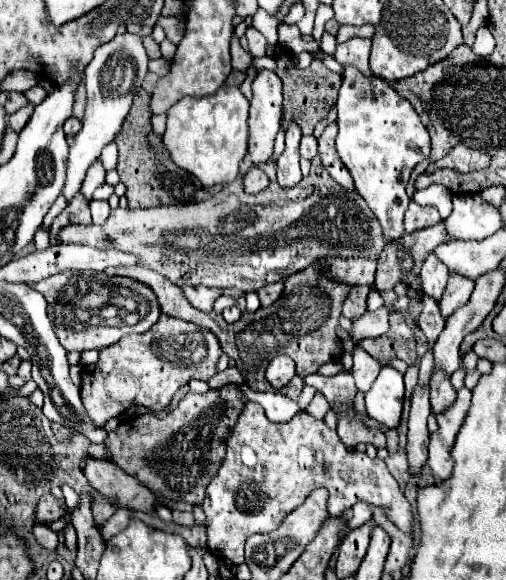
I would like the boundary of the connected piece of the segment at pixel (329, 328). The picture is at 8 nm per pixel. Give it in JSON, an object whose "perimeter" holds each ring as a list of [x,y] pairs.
{"perimeter":[[[314,262],[306,270],[284,278],[284,292],[272,306],[260,308],[254,314],[242,314],[242,318],[236,324],[224,322],[224,318],[216,316],[214,312],[196,310],[184,298],[182,290],[176,284],[172,284],[168,278],[164,278],[162,274],[158,274],[154,270],[148,270],[148,282],[146,284],[156,294],[162,314],[174,316],[180,320],[188,320],[188,322],[194,322],[194,324],[204,326],[204,328],[210,328],[216,334],[222,350],[236,362],[236,368],[242,370],[242,376],[248,376],[246,386],[254,392],[274,390],[266,382],[264,370],[266,370],[268,362],[278,354],[286,354],[296,362],[298,376],[312,374],[322,364],[342,358],[342,350],[340,350],[342,346],[340,346],[340,338],[338,338],[336,330],[340,328],[338,320],[342,314],[344,300],[348,298],[348,292],[352,290],[352,286],[338,282],[338,280],[330,280],[324,274],[322,262]]]}

